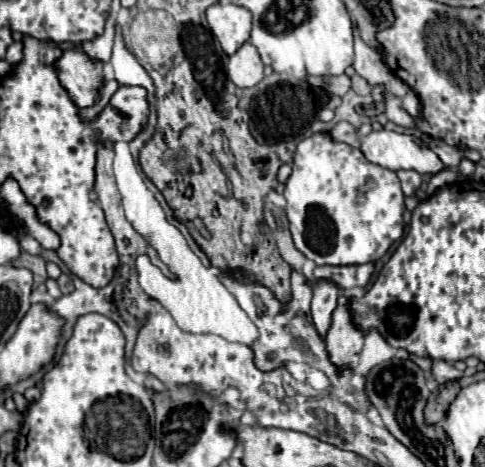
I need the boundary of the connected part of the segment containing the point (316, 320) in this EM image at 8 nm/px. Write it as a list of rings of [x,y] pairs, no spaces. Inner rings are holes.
[[[319,281],[313,287],[313,301],[311,301],[311,319],[321,339],[325,339],[331,327],[331,315],[339,301],[339,289],[329,281]]]

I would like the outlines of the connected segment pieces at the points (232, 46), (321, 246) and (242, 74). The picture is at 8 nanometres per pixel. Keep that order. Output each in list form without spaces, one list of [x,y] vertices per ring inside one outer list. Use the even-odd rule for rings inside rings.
[[[215,3],[207,9],[211,33],[227,55],[233,55],[251,33],[251,13],[235,3]]]
[[[329,133],[311,135],[297,145],[285,199],[295,247],[315,265],[375,263],[403,235],[405,195],[399,177],[369,163],[359,149],[335,143]]]
[[[245,43],[229,59],[227,73],[237,87],[253,87],[263,79],[263,61],[251,43]]]

